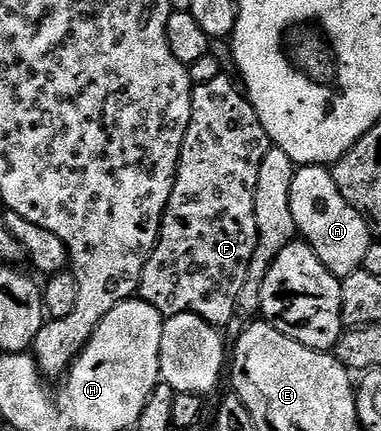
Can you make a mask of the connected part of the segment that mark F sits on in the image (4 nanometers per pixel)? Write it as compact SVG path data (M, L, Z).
M221 74L217 78L213 78L213 82L205 82L204 84L197 84L192 87L191 117L189 118L189 126L185 130L185 138L181 146L179 165L177 166L177 174L175 175L175 185L171 191L167 208L163 211L163 221L159 227L159 241L155 244L155 248L151 252L151 257L147 259L147 265L143 267L143 274L139 278L139 290L137 293L138 299L149 302L149 306L157 309L164 318L191 312L193 315L201 317L205 322L216 326L230 325L231 321L236 319L237 316L239 295L247 281L249 262L255 253L257 234L259 233L257 230L257 218L255 217L257 174L261 171L261 158L265 158L269 147L269 141L265 134L265 126L261 126L261 122L253 110L251 101L241 91L240 85L234 79L231 81L227 76L230 75Z

